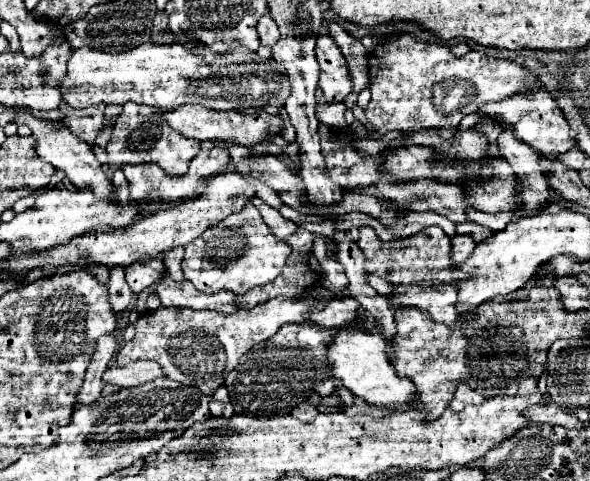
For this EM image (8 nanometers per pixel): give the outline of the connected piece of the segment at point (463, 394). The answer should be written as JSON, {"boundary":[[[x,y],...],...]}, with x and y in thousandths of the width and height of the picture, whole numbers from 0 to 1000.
{"boundary":[[[778,800],[771,813],[771,830],[764,834],[764,850],[781,854],[788,842],[815,842],[819,834],[822,834],[822,825],[815,817],[798,809],[795,800]]]}

